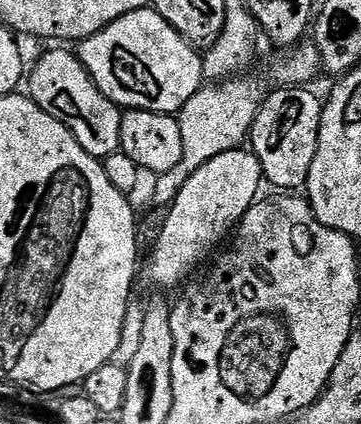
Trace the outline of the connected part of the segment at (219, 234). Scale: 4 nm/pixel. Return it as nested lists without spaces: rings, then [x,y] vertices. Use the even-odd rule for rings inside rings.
[[[250,149],[226,151],[201,165],[186,181],[177,193],[177,197],[166,208],[167,220],[155,239],[155,248],[151,251],[151,260],[147,263],[147,275],[159,287],[175,287],[188,278],[187,274],[222,241],[228,238],[227,231],[234,232],[245,217],[245,213],[260,198],[259,186],[264,186],[263,166]]]

